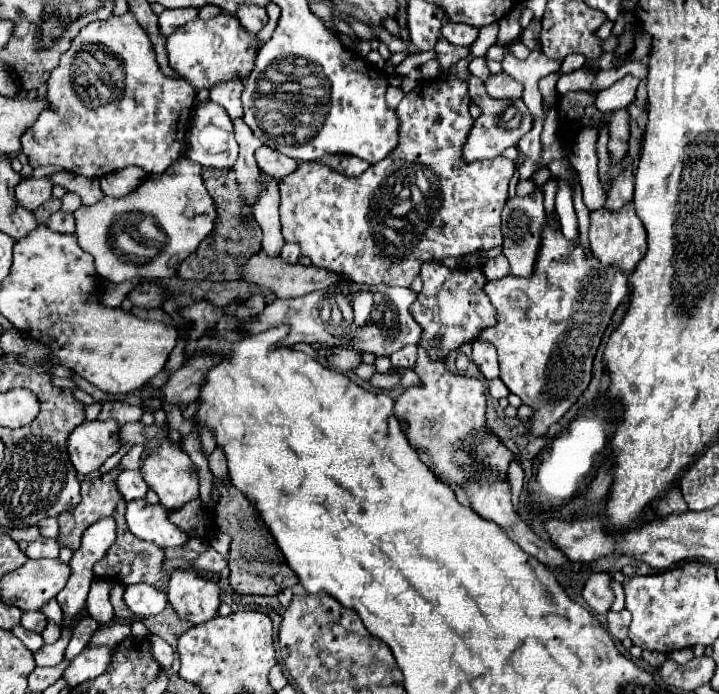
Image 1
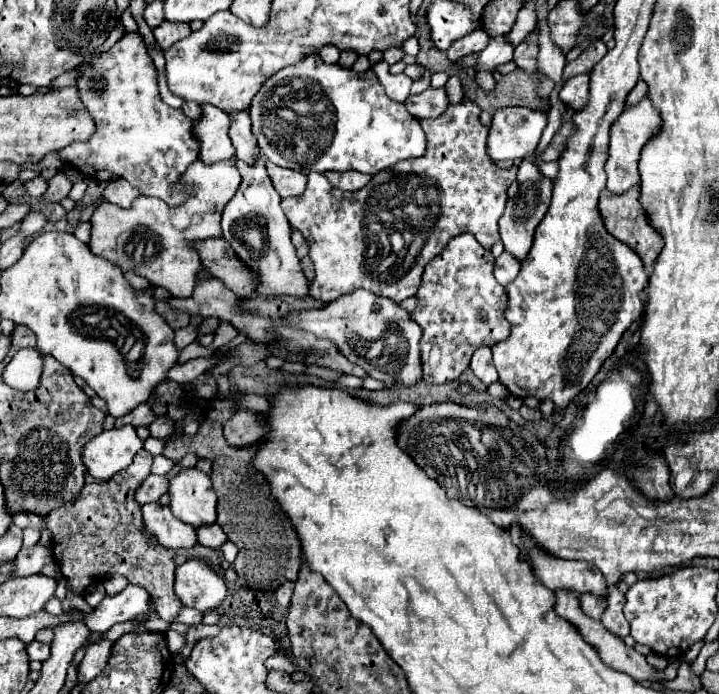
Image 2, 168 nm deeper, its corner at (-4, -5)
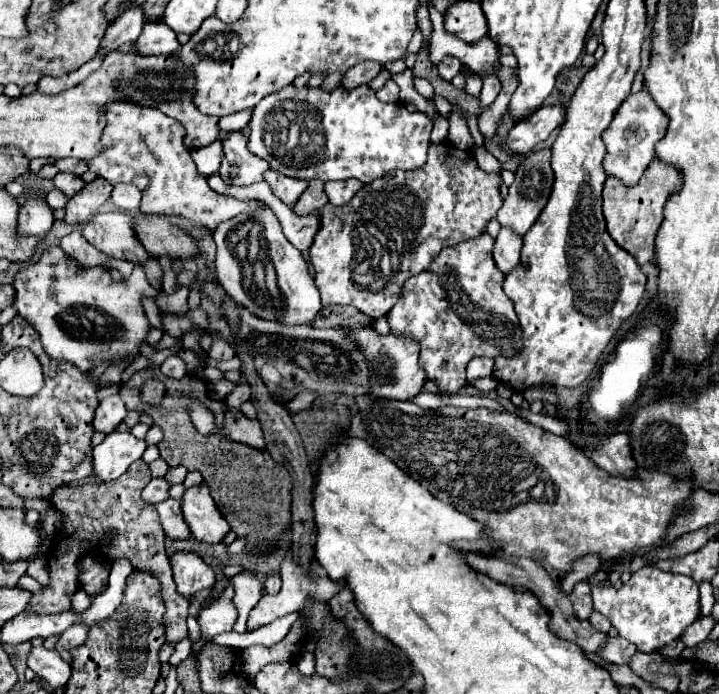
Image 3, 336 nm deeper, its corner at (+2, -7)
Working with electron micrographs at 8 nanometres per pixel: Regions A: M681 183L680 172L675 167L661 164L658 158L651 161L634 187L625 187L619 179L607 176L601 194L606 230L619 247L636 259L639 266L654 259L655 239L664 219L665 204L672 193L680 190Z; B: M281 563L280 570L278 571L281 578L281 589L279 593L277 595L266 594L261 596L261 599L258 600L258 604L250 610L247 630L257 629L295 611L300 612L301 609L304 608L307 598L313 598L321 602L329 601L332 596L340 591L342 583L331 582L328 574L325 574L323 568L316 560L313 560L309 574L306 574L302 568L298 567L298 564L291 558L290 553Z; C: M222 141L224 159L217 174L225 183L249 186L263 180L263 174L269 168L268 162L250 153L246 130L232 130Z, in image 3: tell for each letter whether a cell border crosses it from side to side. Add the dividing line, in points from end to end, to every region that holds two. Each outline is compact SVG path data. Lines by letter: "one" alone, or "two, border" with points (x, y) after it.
A: one
B: one
C: one

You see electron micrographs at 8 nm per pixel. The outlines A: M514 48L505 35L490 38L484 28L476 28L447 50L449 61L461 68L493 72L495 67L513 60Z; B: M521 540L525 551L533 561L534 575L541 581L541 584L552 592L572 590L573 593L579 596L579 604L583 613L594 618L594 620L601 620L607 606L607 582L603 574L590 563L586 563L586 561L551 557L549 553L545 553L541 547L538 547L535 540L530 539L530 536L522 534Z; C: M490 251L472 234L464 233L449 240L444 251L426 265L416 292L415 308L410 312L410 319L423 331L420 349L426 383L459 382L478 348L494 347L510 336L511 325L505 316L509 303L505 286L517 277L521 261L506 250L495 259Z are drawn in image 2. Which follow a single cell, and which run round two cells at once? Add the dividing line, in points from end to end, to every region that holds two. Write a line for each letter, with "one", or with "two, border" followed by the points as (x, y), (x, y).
A: two, border (491, 38), (483, 49), (476, 53), (467, 54), (454, 63)
B: two, border (578, 595), (589, 592), (606, 598)
C: two, border (495, 259), (492, 273), (495, 279), (504, 286)

